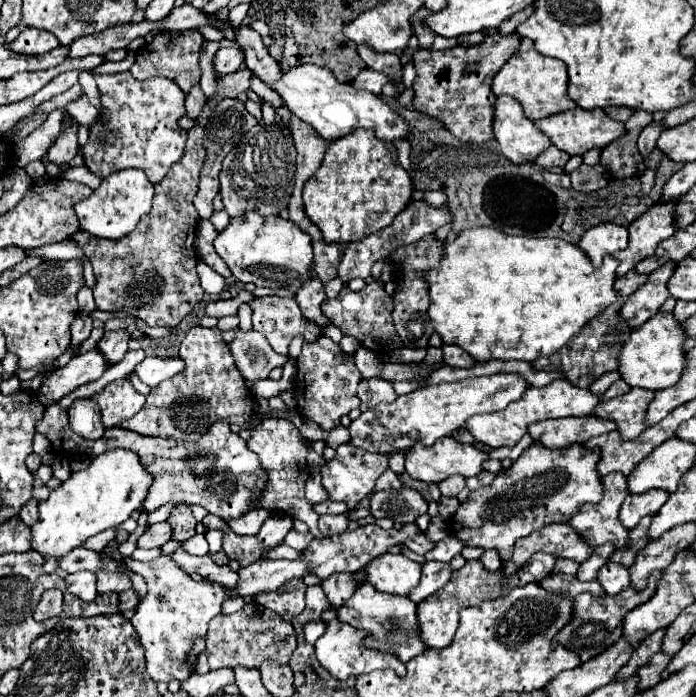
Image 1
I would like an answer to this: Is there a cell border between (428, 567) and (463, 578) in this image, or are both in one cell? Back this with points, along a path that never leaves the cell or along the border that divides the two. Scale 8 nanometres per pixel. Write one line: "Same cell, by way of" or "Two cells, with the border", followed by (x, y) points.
Two cells, with the border (417, 604), (427, 598), (427, 596), (432, 596), (437, 590), (444, 588), (449, 583), (452, 572)

